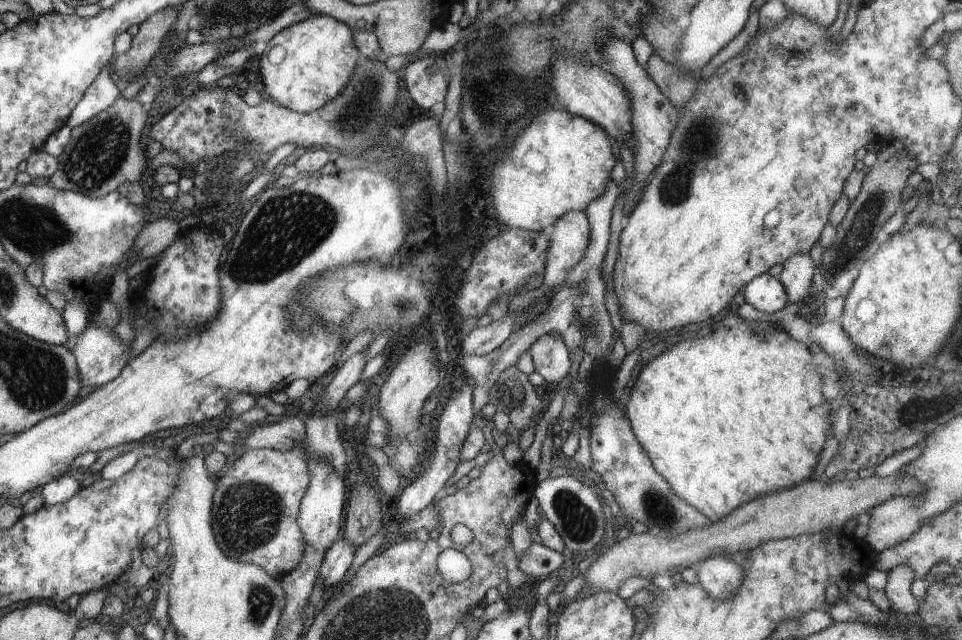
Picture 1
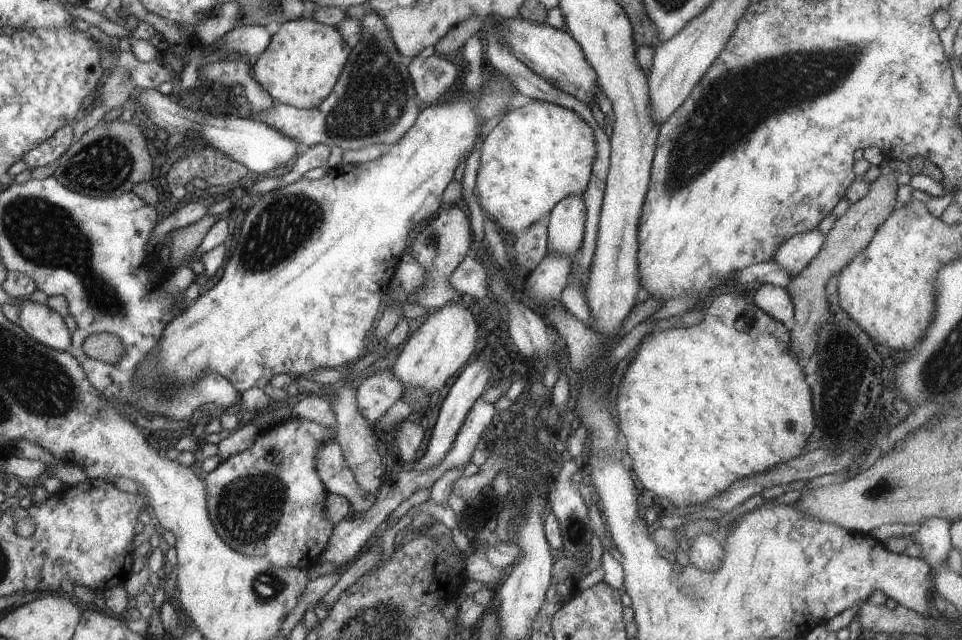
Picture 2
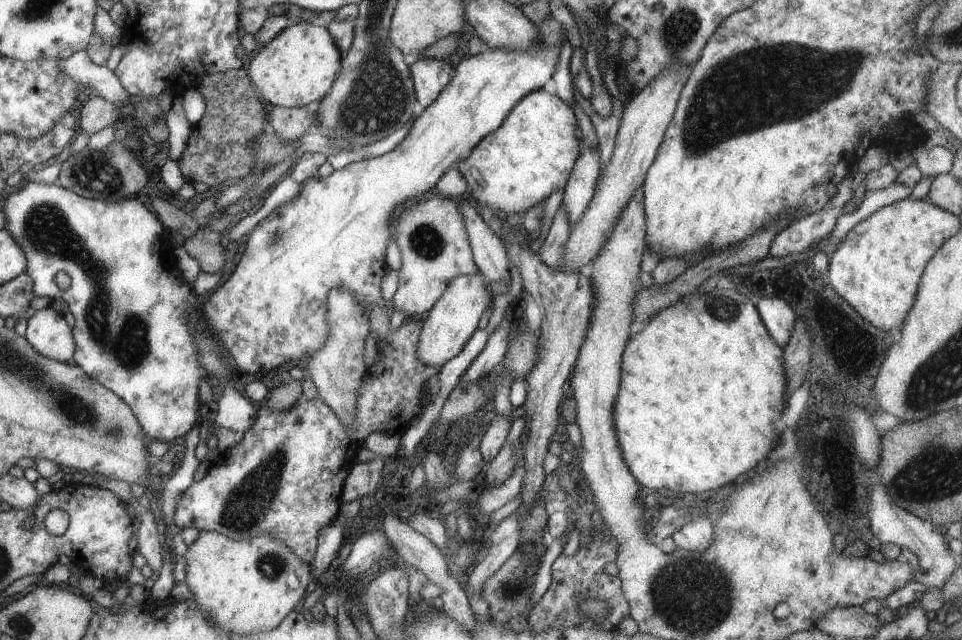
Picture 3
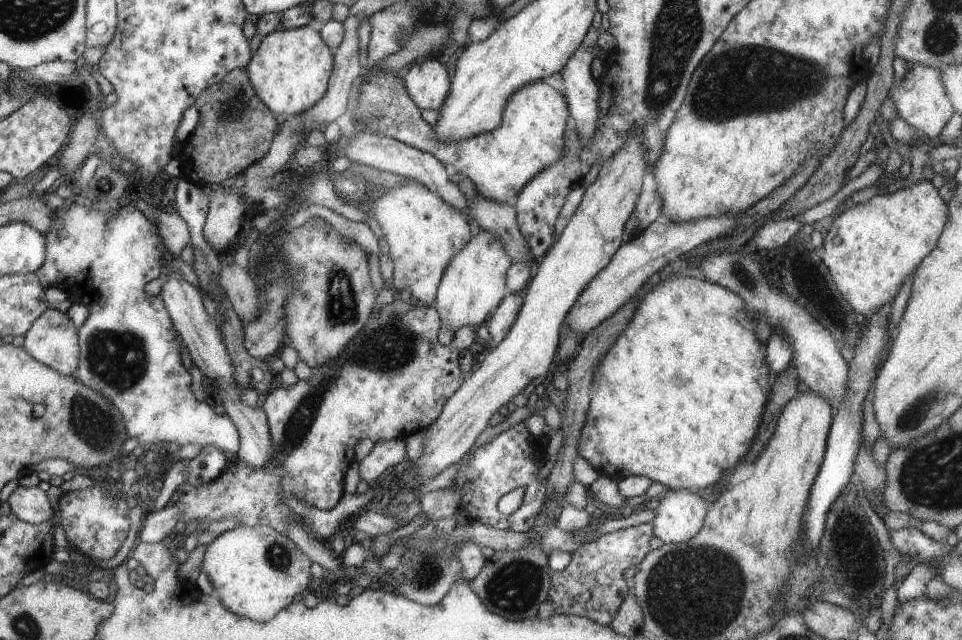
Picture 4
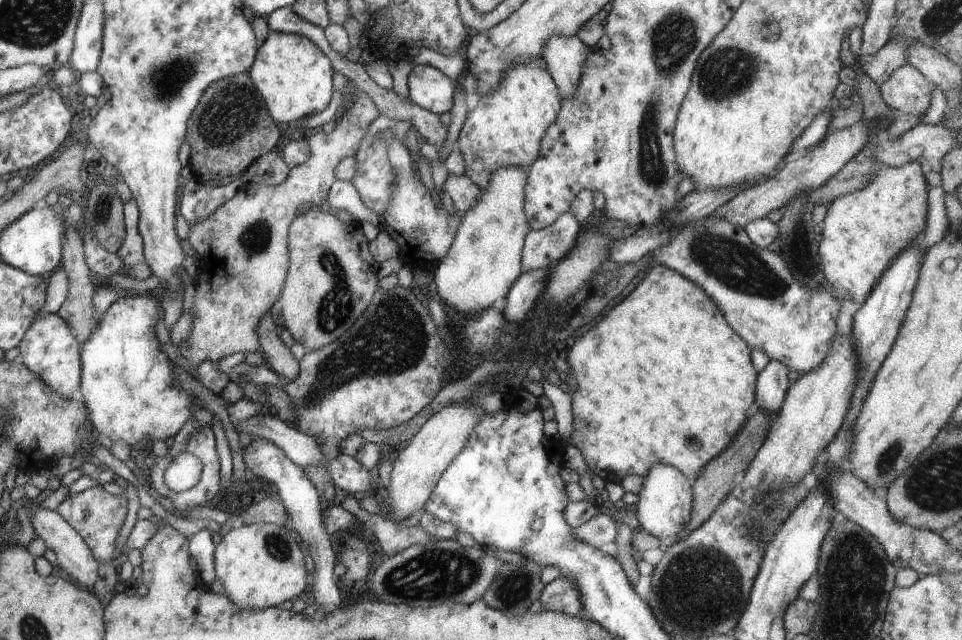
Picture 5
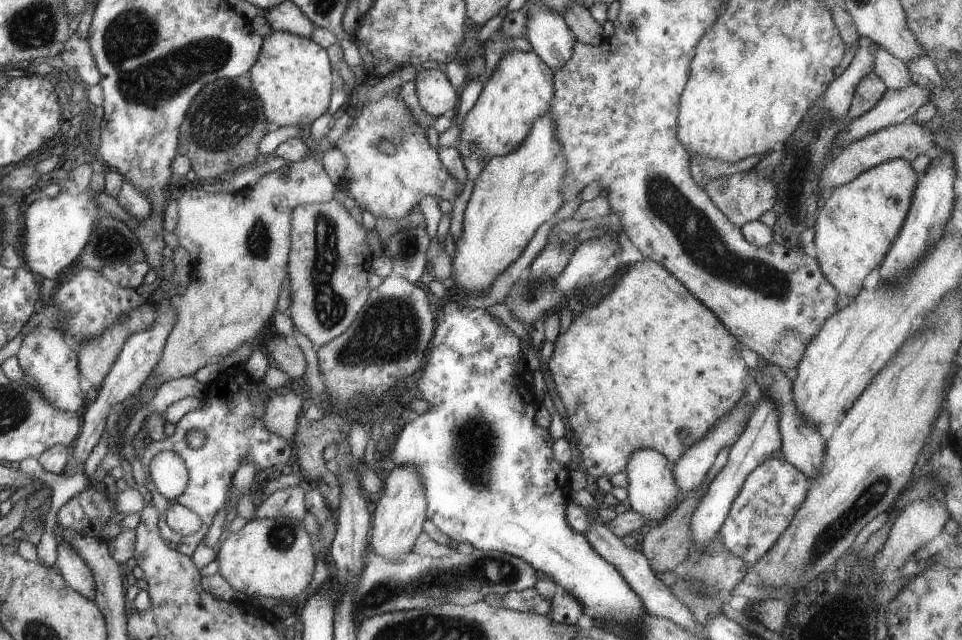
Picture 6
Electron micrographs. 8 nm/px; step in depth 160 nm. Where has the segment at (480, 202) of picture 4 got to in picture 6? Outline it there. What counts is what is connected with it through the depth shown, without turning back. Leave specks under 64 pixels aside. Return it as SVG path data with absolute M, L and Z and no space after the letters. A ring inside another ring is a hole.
M396 90L392 93L385 93L381 99L376 101L378 102L370 102L370 104L364 104L362 108L358 108L353 124L334 142L334 148L347 158L343 186L348 190L349 196L358 203L362 212L371 212L375 218L383 216L398 220L404 218L414 208L414 205L428 195L440 196L453 203L462 190L461 182L444 168L439 152L430 146L427 136L422 133L417 120L399 98ZM382 139L390 139L394 143L396 152L393 155L381 153L377 149L377 144Z

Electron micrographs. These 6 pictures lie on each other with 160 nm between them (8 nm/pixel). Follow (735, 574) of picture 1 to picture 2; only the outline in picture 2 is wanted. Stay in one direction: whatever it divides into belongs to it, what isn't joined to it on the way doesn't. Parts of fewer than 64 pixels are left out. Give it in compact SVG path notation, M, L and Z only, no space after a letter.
M699 534L687 551L689 562L701 571L717 571L722 564L724 542L716 540L712 535Z

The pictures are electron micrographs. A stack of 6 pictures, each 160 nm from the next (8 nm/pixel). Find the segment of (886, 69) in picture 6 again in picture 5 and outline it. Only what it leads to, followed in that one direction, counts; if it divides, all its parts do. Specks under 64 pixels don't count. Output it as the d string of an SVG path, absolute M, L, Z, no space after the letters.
M910 64L898 67L878 86L882 100L897 114L924 117L934 86Z

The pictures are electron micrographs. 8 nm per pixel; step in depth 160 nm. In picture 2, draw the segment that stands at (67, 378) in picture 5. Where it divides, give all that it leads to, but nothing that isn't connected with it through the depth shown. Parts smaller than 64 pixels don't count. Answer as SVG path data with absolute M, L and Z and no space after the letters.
M30 299L18 305L19 325L30 338L54 350L66 351L70 344L70 330L64 318L45 303L34 303Z

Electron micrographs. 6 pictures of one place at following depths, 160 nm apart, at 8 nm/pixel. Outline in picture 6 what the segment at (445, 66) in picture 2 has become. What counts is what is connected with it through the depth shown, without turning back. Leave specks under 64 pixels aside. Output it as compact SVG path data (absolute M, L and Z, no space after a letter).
M418 68L413 81L424 112L437 118L455 111L459 101L459 92L449 81L443 68Z

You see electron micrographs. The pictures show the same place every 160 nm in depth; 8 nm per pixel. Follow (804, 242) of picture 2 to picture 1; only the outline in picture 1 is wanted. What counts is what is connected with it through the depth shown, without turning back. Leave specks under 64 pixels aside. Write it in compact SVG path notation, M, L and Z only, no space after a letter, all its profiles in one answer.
M792 254L783 264L782 272L778 274L778 280L791 304L805 302L803 307L806 309L813 296L812 279L817 273L810 254Z

